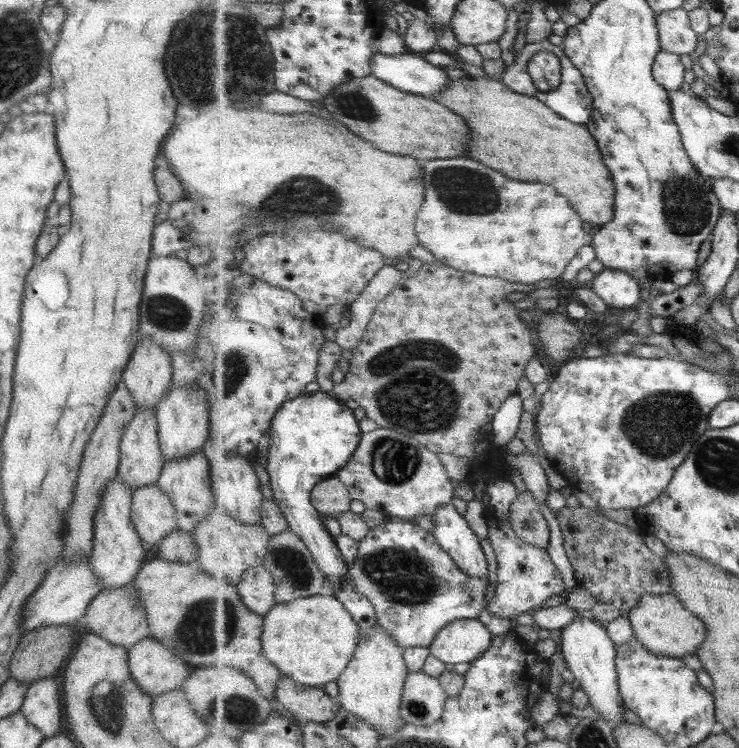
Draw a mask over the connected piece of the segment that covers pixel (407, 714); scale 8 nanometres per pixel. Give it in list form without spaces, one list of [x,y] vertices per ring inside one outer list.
[[[425,671],[411,672],[401,700],[401,717],[417,726],[431,726],[442,720],[449,698],[440,680]]]

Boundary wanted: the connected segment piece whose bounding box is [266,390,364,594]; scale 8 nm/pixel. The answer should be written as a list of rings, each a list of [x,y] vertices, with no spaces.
[[[318,390],[314,393],[299,396],[282,405],[278,414],[274,417],[269,433],[270,442],[266,469],[270,476],[273,500],[281,507],[285,518],[289,521],[290,530],[303,540],[303,543],[313,554],[317,566],[327,574],[332,594],[337,592],[337,590],[341,590],[341,582],[345,580],[345,576],[348,576],[348,562],[343,558],[343,553],[340,552],[334,537],[327,530],[323,519],[324,516],[315,508],[312,502],[312,492],[319,483],[323,483],[326,479],[330,479],[342,471],[343,468],[346,468],[347,464],[350,464],[351,457],[359,447],[364,433],[360,428],[360,421],[355,418],[353,411],[342,402],[339,402],[337,397],[331,392]]]

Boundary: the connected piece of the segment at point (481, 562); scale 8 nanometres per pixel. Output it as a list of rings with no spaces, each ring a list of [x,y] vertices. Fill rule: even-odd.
[[[452,503],[441,506],[433,514],[435,528],[433,534],[443,550],[473,578],[489,578],[489,566],[485,552],[481,548],[481,540],[469,528],[469,522],[463,514],[455,510]]]

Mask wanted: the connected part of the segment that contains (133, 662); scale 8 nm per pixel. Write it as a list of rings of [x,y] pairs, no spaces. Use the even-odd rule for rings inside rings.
[[[150,636],[135,642],[127,650],[127,666],[135,685],[151,698],[169,690],[179,689],[193,669],[187,662],[180,660],[173,649],[165,648]]]

